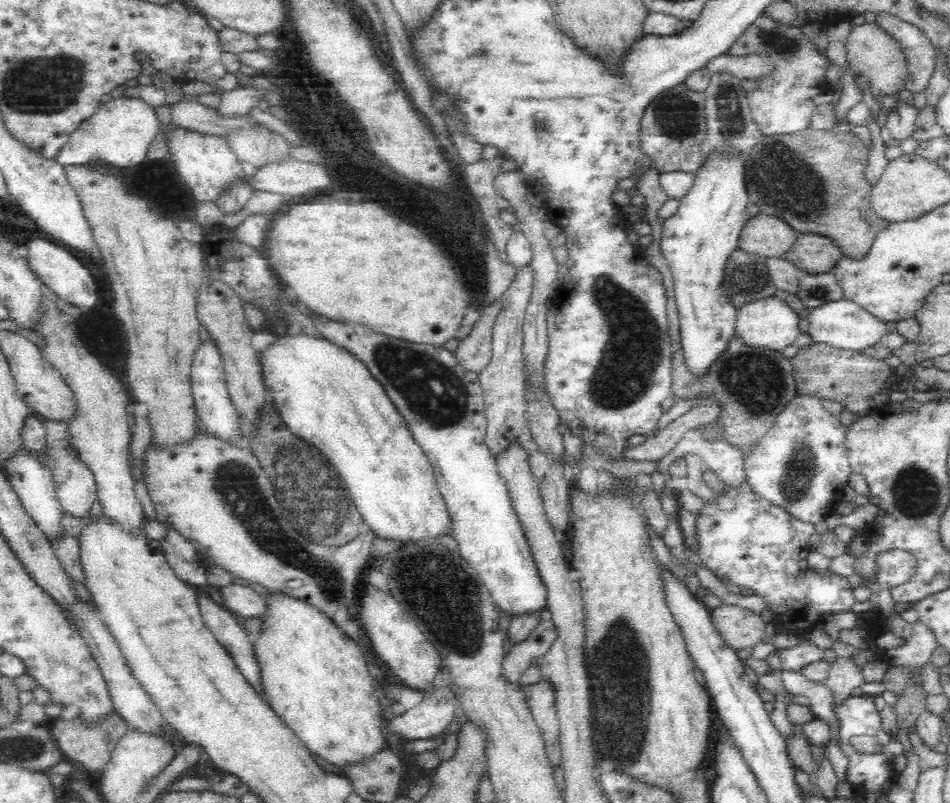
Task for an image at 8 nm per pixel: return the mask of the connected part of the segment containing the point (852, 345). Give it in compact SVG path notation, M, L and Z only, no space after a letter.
M844 299L825 302L807 311L806 316L809 318L807 333L810 334L812 342L825 342L826 345L841 349L861 351L863 348L878 343L889 331L886 321L876 318L855 302Z

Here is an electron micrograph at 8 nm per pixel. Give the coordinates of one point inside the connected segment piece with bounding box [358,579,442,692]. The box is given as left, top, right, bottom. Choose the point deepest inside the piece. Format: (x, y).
(413, 660)

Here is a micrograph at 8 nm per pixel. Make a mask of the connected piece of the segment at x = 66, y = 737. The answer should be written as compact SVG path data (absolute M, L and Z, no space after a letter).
M112 710L95 721L86 721L80 714L72 720L59 718L52 724L50 732L56 744L62 749L67 761L78 764L82 769L96 772L103 770L120 735L123 735L130 726L130 721L126 721L116 710Z

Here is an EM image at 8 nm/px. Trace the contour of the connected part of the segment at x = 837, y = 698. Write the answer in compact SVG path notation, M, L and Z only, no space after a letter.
M830 656L831 668L829 675L823 680L832 692L832 709L840 708L852 694L854 688L863 684L861 669L856 666L851 657Z

